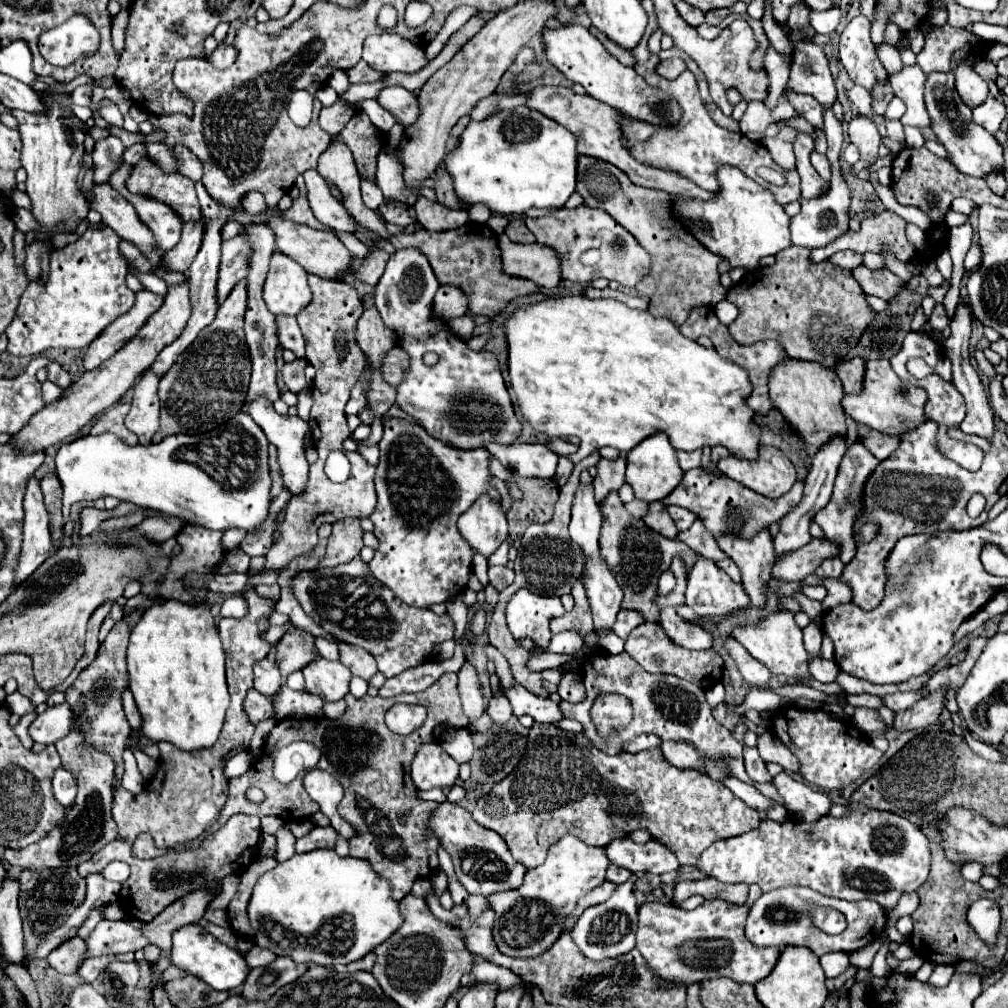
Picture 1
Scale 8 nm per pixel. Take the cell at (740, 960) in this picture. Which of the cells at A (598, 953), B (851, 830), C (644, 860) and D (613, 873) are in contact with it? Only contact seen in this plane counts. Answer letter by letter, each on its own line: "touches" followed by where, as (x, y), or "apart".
A: touches (637, 926)
B: touches (758, 886)
C: apart
D: apart

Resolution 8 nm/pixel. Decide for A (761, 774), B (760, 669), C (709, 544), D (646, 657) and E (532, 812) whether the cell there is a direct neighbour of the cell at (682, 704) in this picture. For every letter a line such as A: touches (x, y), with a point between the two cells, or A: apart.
A: touches (744, 766)
B: apart
C: apart
D: touches (663, 672)
E: touches (599, 748)

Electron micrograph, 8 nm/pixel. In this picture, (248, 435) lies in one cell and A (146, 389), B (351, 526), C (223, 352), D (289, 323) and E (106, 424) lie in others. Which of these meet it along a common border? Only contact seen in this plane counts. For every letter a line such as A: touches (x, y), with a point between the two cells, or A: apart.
A: touches (144, 444)
B: apart
C: touches (196, 433)
D: apart
E: touches (116, 436)

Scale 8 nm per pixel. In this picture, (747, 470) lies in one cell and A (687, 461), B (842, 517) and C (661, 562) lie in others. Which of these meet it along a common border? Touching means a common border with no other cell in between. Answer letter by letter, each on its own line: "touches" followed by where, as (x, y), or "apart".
A: apart
B: apart
C: apart

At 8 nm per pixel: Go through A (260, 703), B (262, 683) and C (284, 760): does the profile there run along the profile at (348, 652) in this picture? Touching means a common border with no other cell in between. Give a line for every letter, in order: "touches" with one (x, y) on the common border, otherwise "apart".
A: apart
B: apart
C: apart

